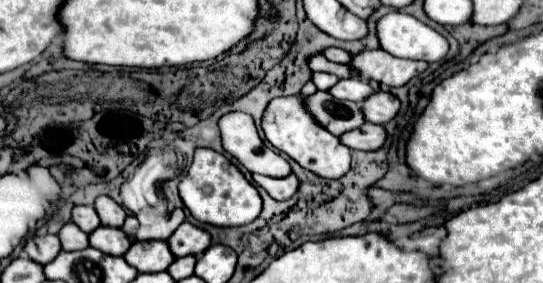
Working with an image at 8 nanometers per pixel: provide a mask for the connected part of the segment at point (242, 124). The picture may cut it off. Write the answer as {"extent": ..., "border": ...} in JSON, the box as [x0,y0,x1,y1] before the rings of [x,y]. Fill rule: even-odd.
{"extent":[220,112,292,176],"border":[[[228,112],[220,118],[220,132],[222,132],[222,146],[234,158],[240,160],[252,174],[264,176],[288,176],[292,168],[286,158],[282,158],[272,148],[264,146],[258,136],[256,124],[244,112]]]}

